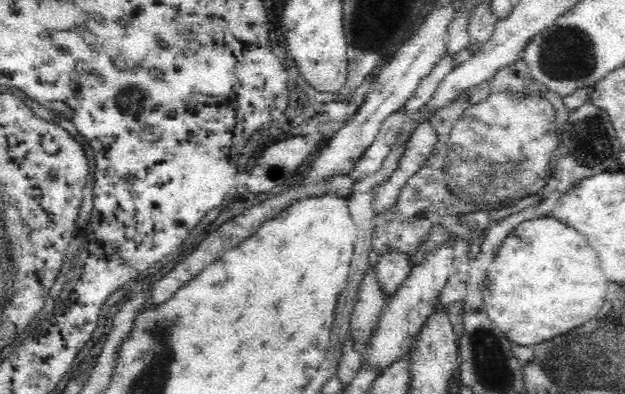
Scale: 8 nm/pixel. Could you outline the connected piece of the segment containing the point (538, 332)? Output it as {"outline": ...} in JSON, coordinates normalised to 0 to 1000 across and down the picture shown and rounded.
{"outline":[[[891,553],[835,563],[805,612],[781,680],[771,734],[778,797],[830,878],[866,873],[907,848],[910,832],[952,807],[968,772],[974,716],[958,670],[955,642],[939,607]]]}

